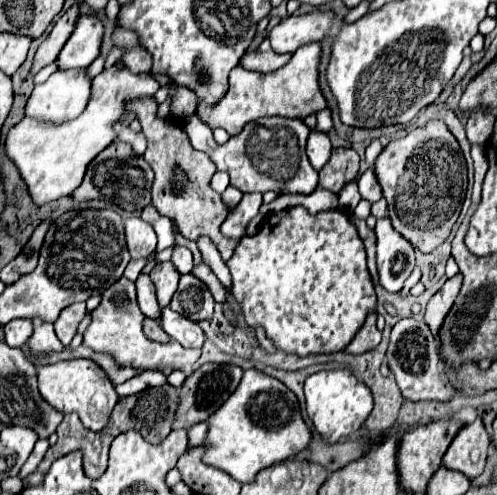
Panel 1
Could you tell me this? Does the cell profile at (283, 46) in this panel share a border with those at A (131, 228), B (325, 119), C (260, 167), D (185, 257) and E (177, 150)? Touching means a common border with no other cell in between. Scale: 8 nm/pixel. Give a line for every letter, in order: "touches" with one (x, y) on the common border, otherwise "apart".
A: apart
B: apart
C: apart
D: apart
E: apart

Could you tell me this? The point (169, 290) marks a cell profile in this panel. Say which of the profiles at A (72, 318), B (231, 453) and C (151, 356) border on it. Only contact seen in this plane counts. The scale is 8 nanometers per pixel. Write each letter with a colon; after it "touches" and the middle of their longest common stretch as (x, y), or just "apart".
A: apart
B: apart
C: apart

